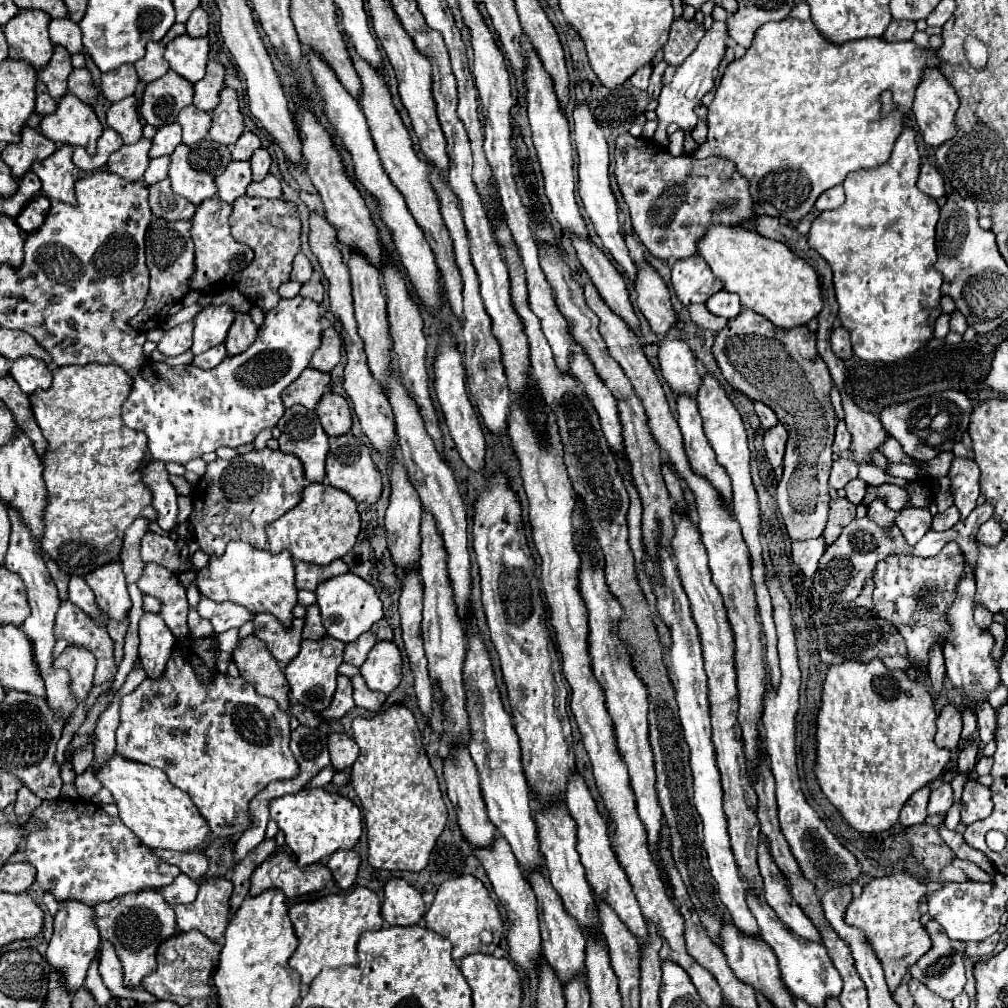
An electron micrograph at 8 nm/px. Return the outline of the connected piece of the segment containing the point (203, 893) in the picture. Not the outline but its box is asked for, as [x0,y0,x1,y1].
[174,877,232,943]

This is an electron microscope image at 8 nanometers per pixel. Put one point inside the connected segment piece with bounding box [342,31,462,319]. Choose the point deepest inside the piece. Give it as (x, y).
(410, 175)

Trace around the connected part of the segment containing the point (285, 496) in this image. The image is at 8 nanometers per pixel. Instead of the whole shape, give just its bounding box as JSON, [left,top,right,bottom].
[190,449,306,557]

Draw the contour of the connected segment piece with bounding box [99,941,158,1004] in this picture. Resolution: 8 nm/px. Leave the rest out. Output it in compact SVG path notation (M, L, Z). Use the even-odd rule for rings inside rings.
M101 941L100 944L100 964L99 973L106 983L106 987L110 989L110 993L114 997L122 997L122 999L135 999L137 1003L154 1003L158 1001L153 995L140 989L126 989L122 985L122 965L116 955L115 949L112 949L112 944L108 941Z

